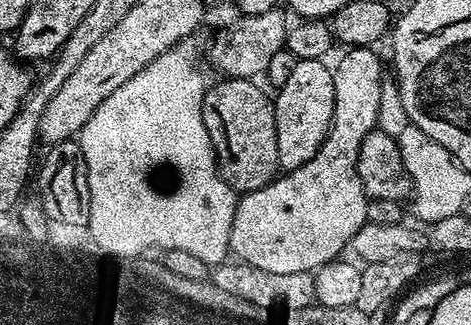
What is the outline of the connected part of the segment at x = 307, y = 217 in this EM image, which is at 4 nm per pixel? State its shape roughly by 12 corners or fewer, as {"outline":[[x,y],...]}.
{"outline":[[351,47],[333,124],[299,169],[237,200],[232,254],[313,273],[367,222],[359,149],[381,59]]}

